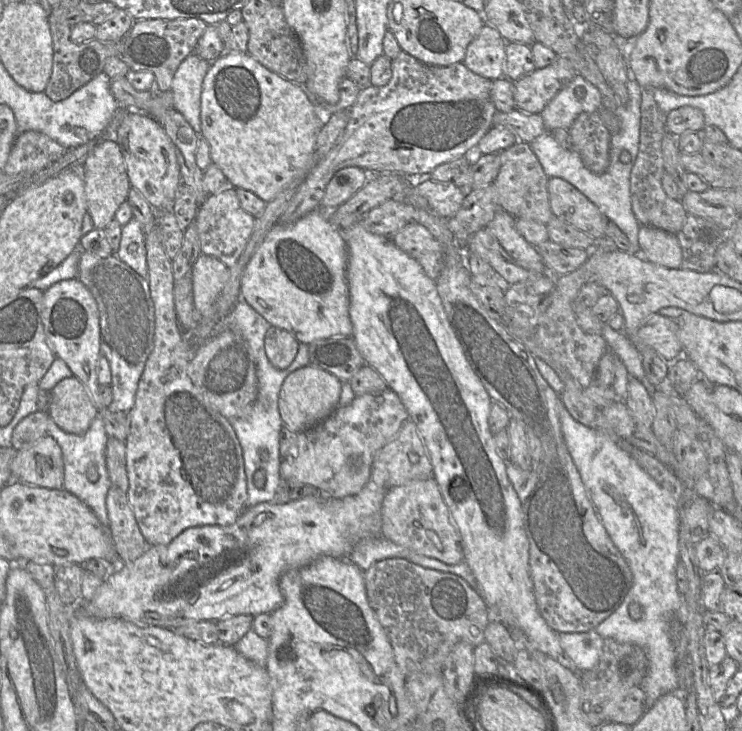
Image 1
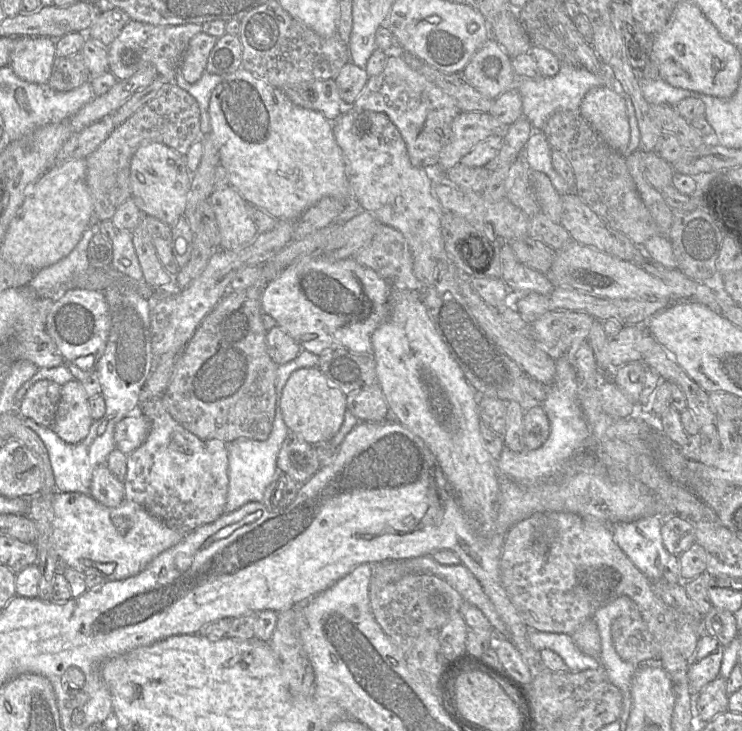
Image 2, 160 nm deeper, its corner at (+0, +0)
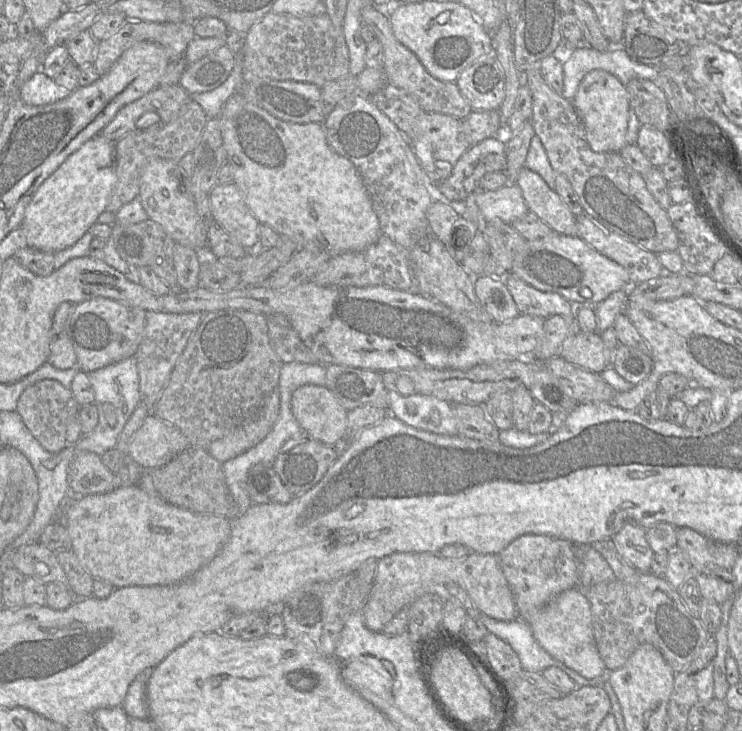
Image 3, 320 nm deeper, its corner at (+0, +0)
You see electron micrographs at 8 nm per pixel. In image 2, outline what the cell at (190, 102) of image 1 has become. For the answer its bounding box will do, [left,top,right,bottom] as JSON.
[174,71,223,134]

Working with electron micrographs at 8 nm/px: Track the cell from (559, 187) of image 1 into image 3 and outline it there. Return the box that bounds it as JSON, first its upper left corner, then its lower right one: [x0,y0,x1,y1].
[576,214,664,285]

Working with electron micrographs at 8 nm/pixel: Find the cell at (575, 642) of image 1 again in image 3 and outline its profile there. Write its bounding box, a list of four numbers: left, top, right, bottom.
[480,613,608,686]

